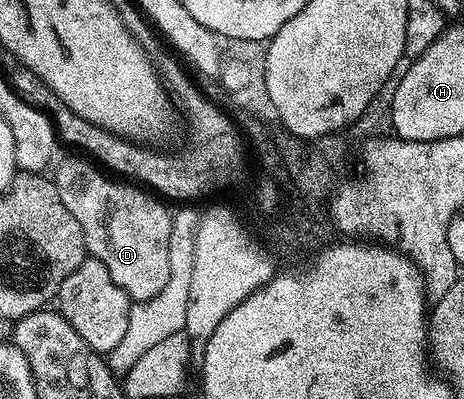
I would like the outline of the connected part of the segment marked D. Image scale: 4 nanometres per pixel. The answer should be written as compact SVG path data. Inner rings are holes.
M71 156L75 157L67 157L59 166L54 166L53 180L61 203L81 223L88 254L105 263L109 275L113 275L113 283L132 302L153 299L169 283L172 210L167 210L168 206L158 196L108 175L82 156Z

